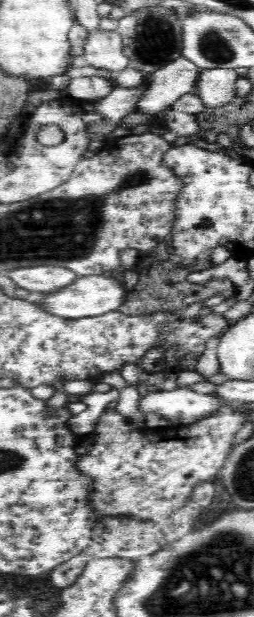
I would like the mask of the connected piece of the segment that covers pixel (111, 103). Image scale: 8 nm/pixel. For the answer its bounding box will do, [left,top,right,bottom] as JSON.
[88,78,148,123]

